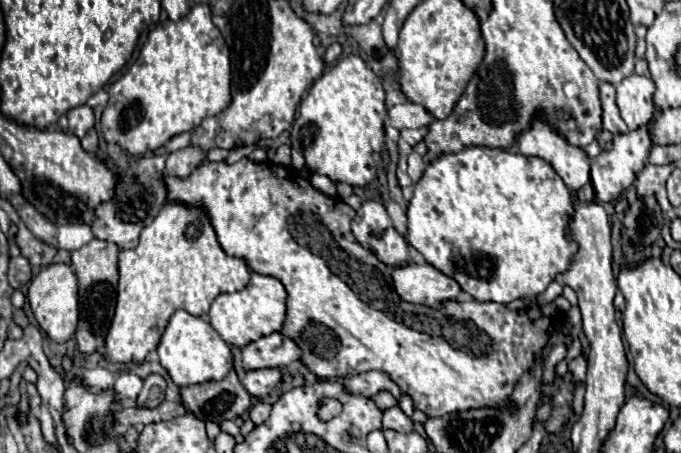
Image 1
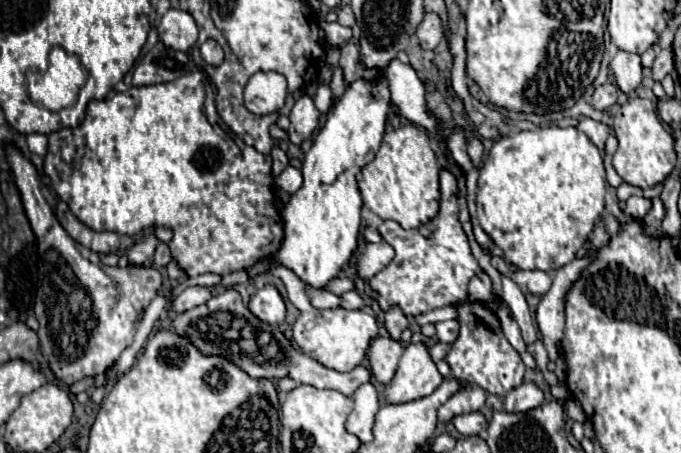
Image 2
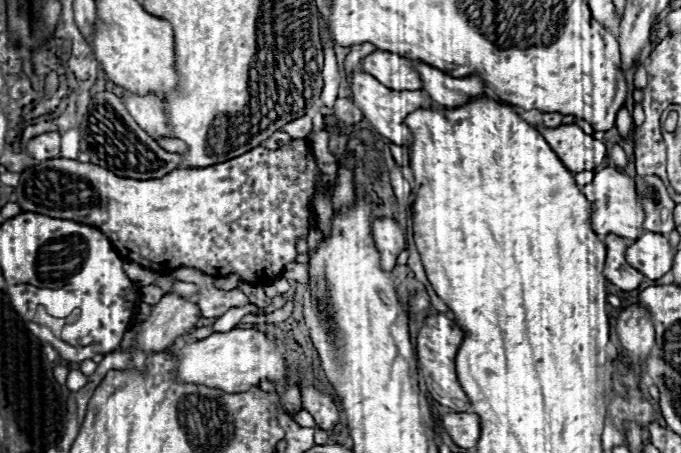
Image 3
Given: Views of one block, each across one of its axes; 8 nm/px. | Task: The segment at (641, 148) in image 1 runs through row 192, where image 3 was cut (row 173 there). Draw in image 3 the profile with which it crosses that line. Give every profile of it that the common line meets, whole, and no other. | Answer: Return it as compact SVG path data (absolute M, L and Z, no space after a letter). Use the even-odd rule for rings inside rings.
M604 168L594 174L594 180L582 188L584 196L592 202L592 228L600 236L616 234L626 240L636 240L644 234L644 210L640 206L638 194L632 186L632 180L616 168Z

